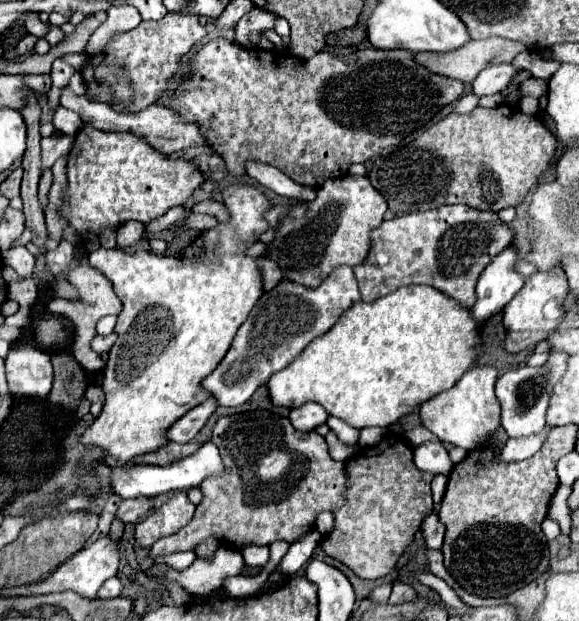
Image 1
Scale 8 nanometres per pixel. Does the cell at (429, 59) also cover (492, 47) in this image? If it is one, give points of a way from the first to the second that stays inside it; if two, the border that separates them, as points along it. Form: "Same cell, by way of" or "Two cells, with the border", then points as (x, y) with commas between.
Same cell, by way of (460, 59)

